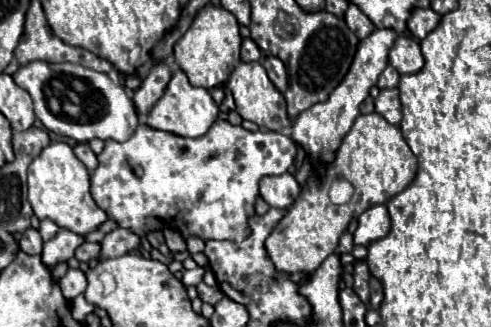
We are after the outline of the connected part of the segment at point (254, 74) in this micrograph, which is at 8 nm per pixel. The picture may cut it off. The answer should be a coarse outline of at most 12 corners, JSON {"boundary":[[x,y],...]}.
{"boundary":[[240,62],[228,88],[236,112],[260,128],[292,124],[260,62]]}

